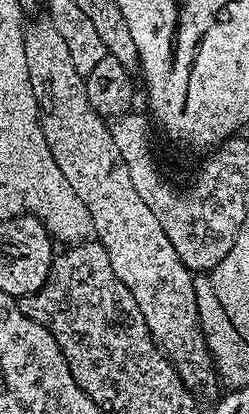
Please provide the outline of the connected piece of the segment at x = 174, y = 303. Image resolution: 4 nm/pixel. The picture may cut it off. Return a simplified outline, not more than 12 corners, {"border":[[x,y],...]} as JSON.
{"border":[[48,18],[23,50],[51,158],[194,394],[218,387],[194,273],[139,198]]}

